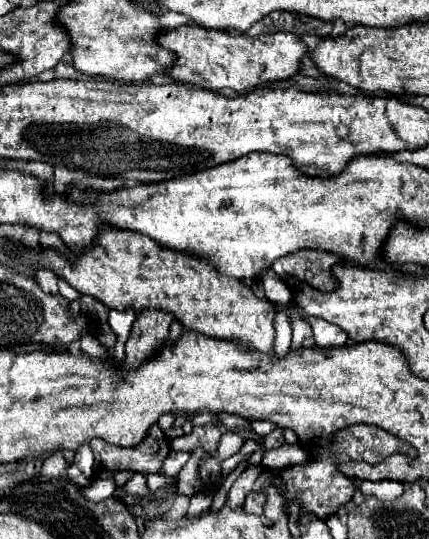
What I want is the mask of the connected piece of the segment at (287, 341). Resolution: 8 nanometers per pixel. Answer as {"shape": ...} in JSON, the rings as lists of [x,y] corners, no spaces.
{"shape":[[[279,314],[275,318],[275,356],[285,356],[289,352],[291,346],[291,326],[289,326],[289,318],[285,314]]]}

